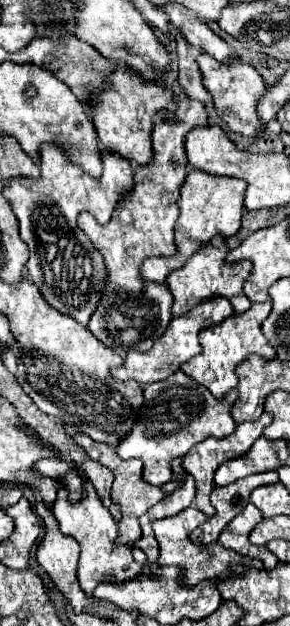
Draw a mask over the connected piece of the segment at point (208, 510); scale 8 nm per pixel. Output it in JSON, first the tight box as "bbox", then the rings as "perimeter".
{"bbox":[182,413,272,517],"perimeter":[[[264,413],[258,421],[246,421],[242,425],[238,425],[234,429],[234,433],[230,437],[224,437],[222,441],[202,441],[202,445],[194,445],[194,449],[190,449],[190,453],[186,453],[186,457],[182,459],[182,467],[186,473],[190,473],[196,481],[196,499],[194,499],[194,505],[198,511],[202,511],[206,517],[212,517],[214,515],[214,507],[210,505],[210,491],[214,489],[214,471],[218,469],[218,465],[222,465],[224,461],[230,461],[230,459],[236,459],[240,455],[244,455],[252,443],[262,435],[264,427],[268,427],[272,421],[272,417],[268,413]]]}

